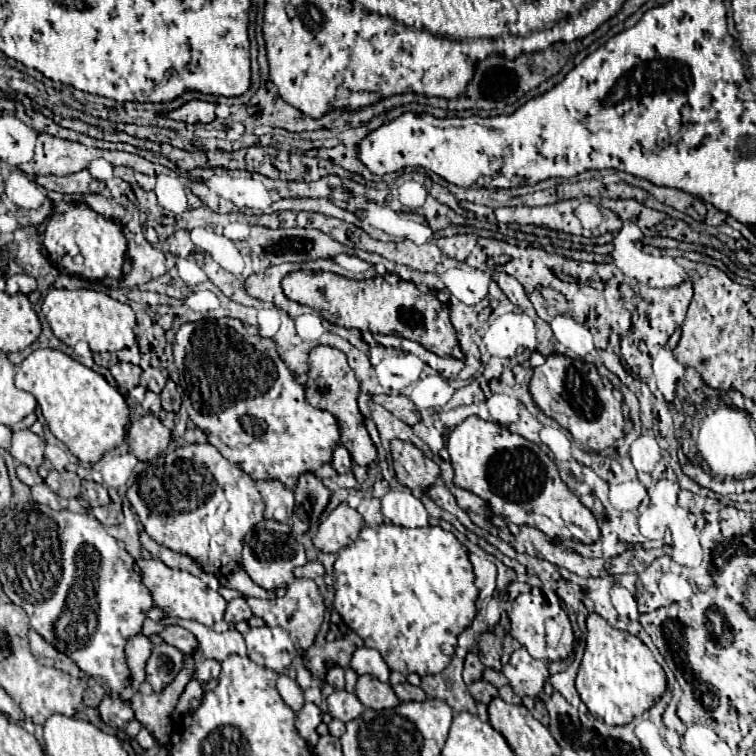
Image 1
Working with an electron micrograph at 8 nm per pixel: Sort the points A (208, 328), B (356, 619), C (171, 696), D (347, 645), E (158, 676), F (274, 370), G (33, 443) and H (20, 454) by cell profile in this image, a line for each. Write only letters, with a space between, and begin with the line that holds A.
A F
B
C
D
E
G H

